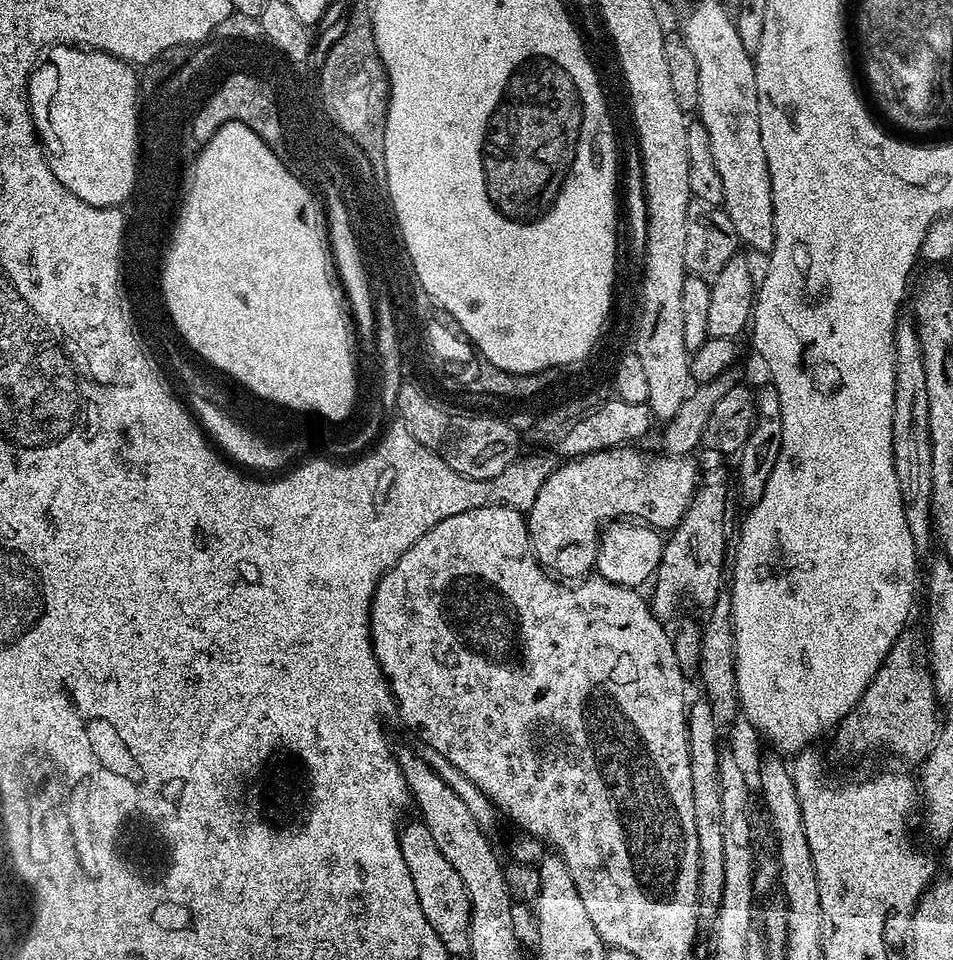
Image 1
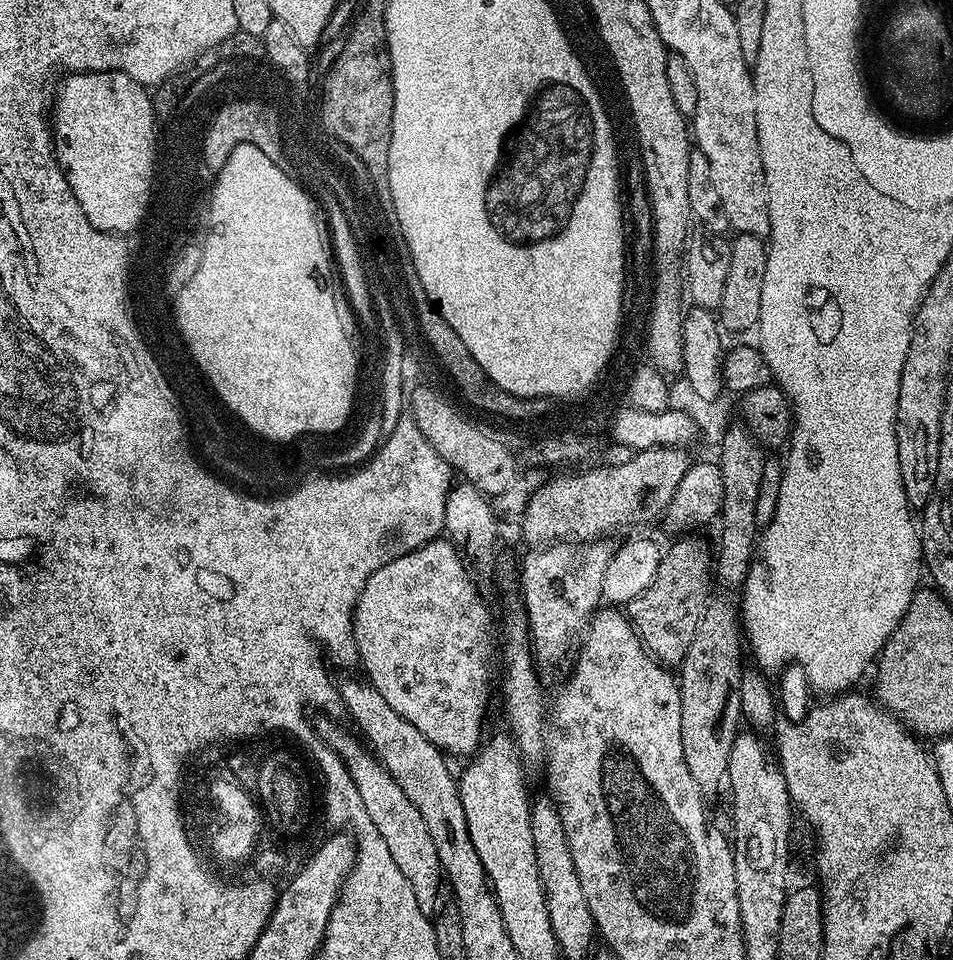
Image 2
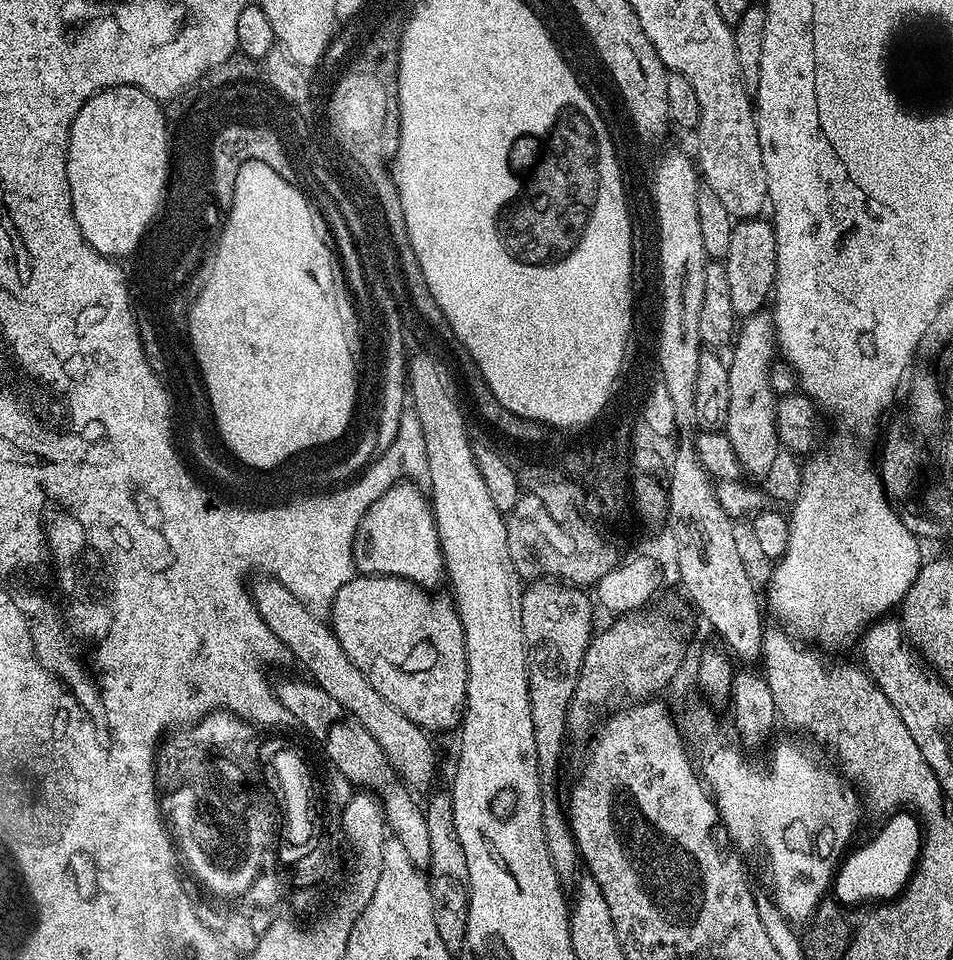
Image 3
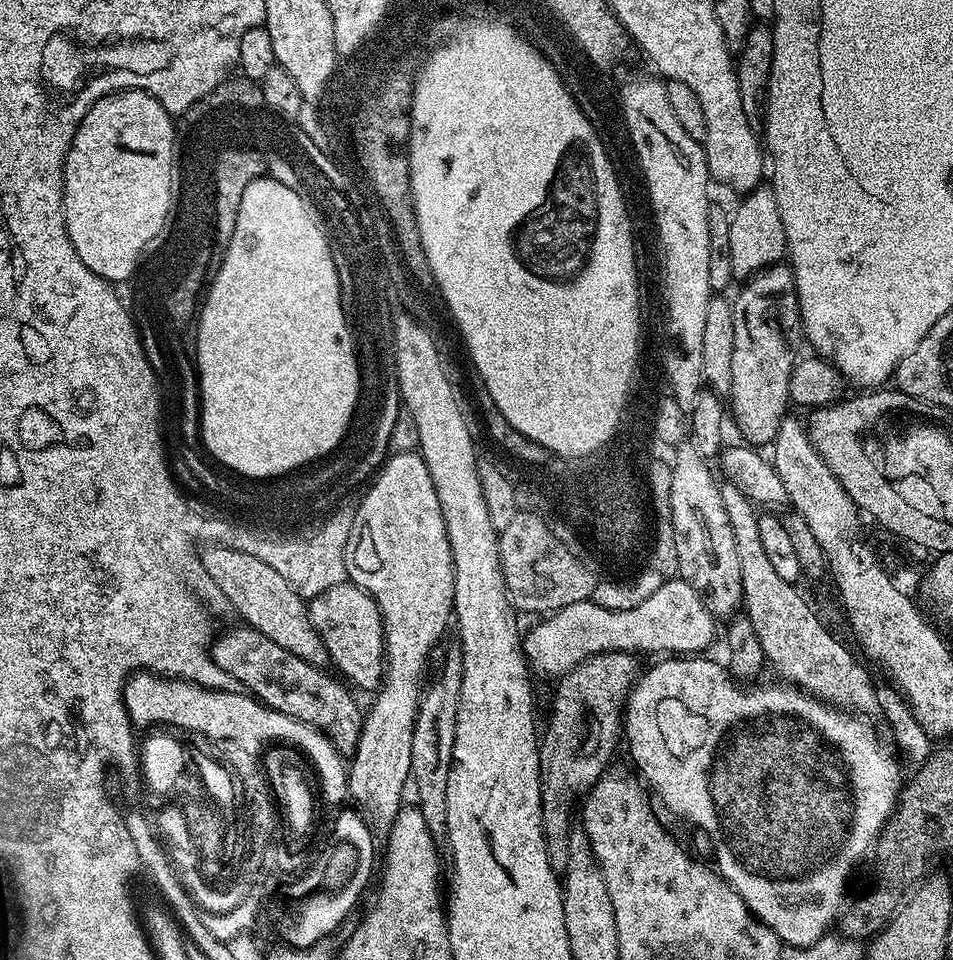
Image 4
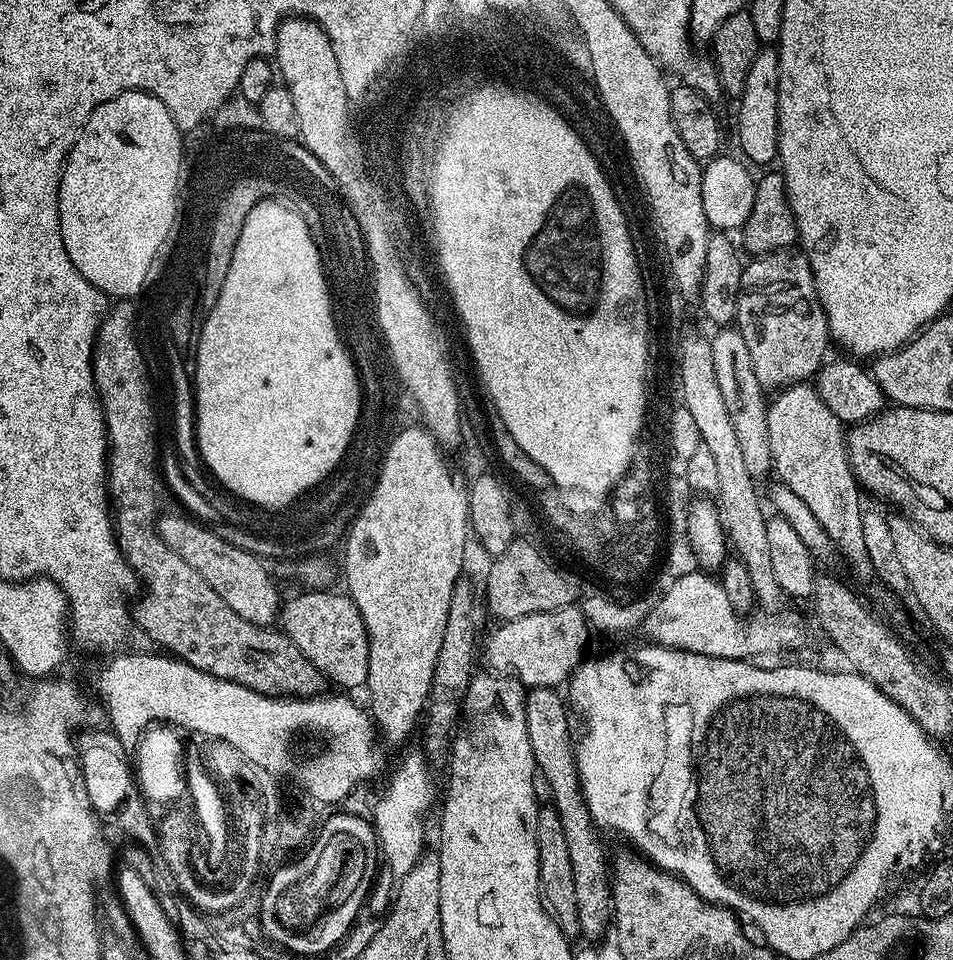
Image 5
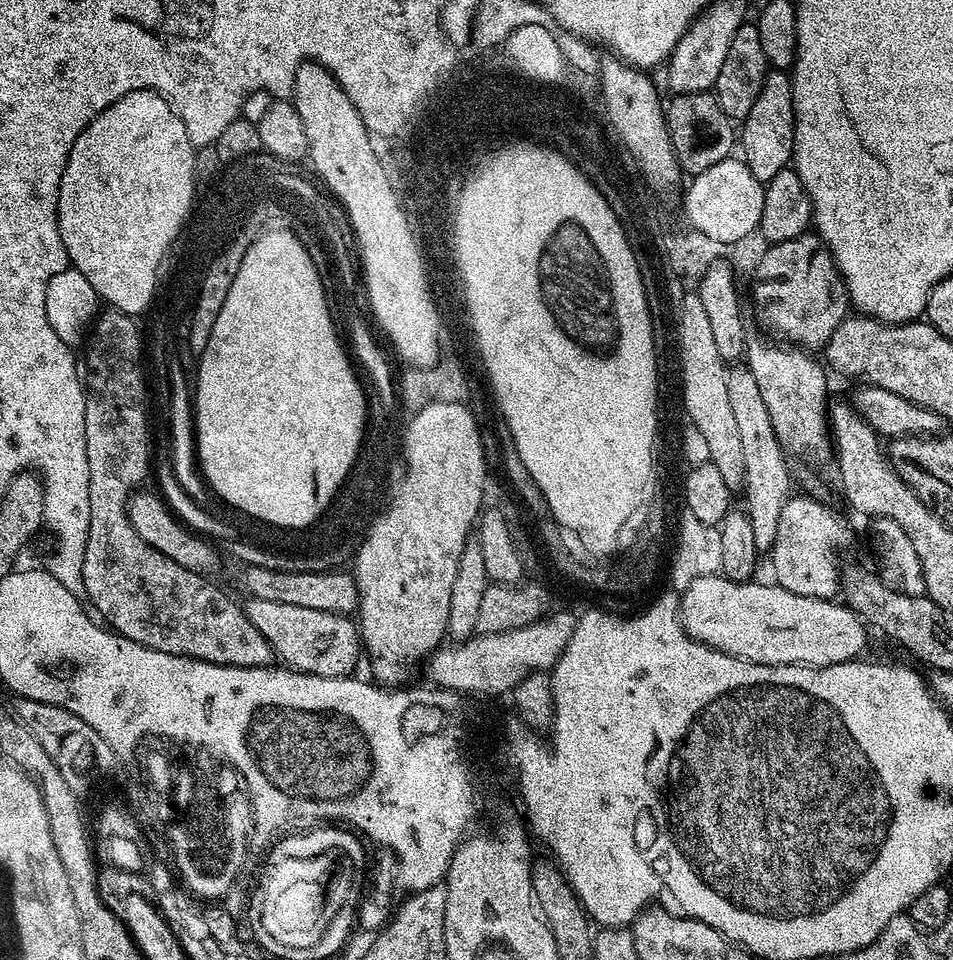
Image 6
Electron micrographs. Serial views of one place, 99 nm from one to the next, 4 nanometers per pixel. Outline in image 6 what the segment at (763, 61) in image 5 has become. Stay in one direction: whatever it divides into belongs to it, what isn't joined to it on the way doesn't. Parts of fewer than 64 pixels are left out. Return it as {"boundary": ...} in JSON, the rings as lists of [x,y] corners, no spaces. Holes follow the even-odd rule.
{"boundary":[[[784,70],[769,71],[762,90],[758,90],[758,98],[754,98],[754,106],[750,106],[750,114],[746,114],[738,128],[738,152],[754,178],[767,182],[778,170],[791,165],[795,125],[791,75]]]}

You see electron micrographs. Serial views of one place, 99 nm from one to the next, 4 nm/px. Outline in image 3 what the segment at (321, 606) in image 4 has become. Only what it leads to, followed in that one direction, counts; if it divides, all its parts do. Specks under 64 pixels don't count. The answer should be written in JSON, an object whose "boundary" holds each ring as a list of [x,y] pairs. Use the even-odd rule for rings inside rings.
{"boundary":[[[353,576],[342,590],[332,599],[330,627],[333,634],[342,642],[346,658],[366,674],[366,682],[394,706],[410,722],[419,724],[425,732],[448,732],[459,729],[466,702],[466,646],[464,631],[460,625],[460,615],[456,613],[456,602],[451,595],[431,596],[419,584],[403,580],[397,576]]]}

